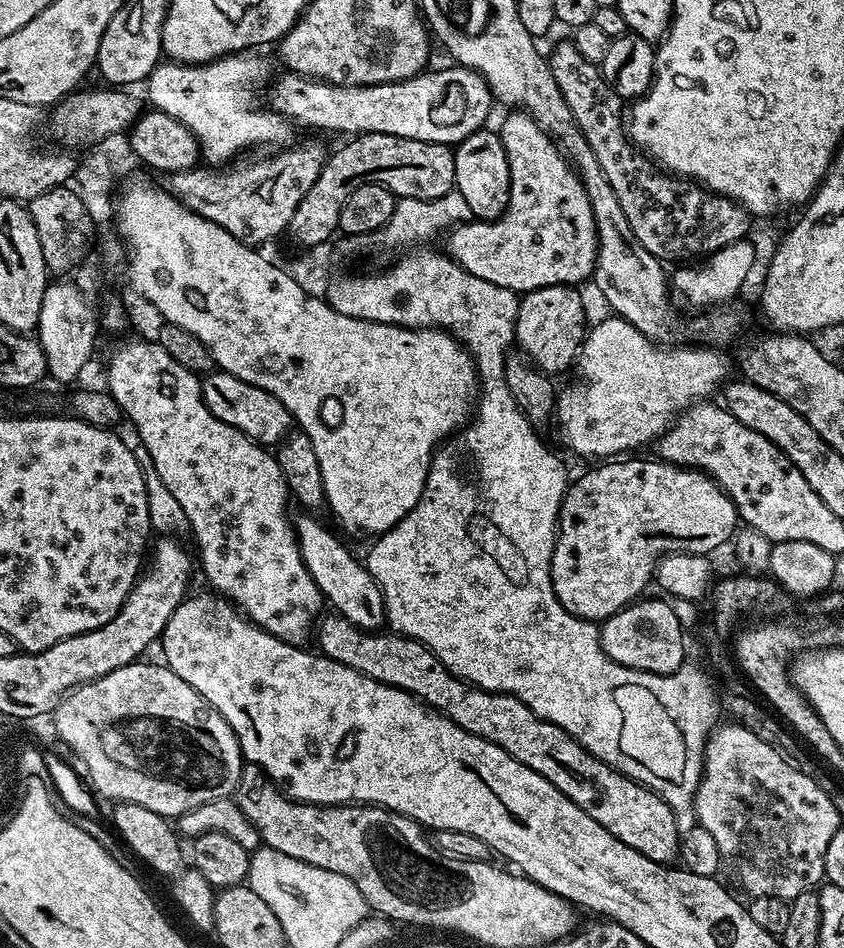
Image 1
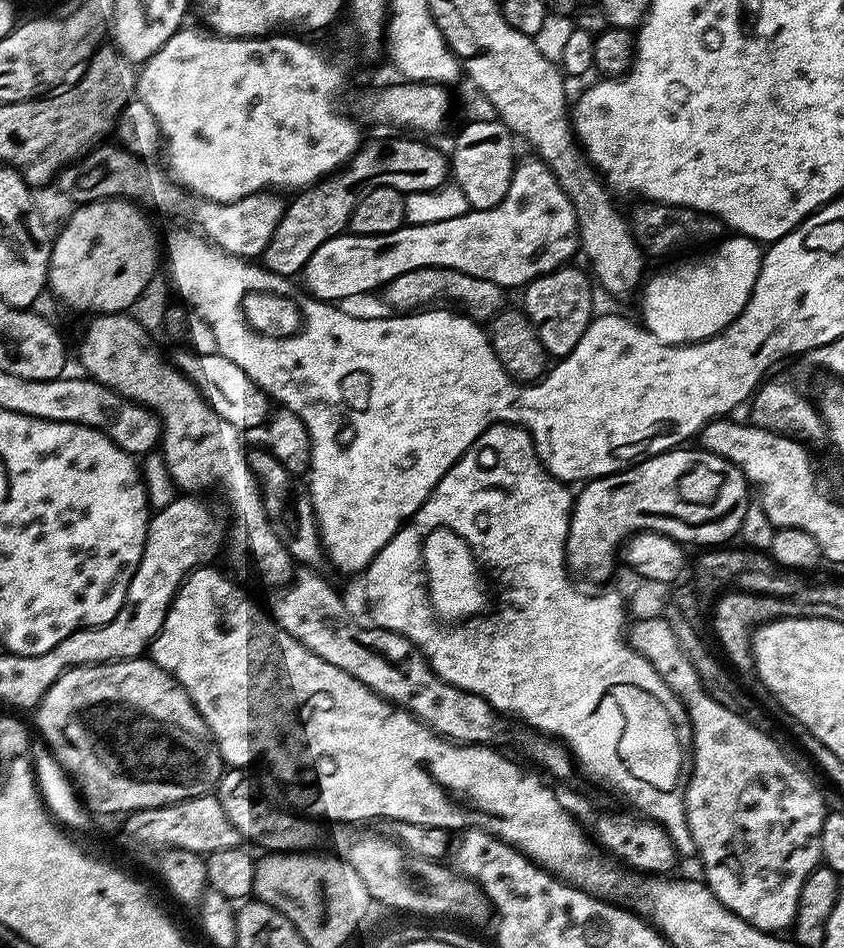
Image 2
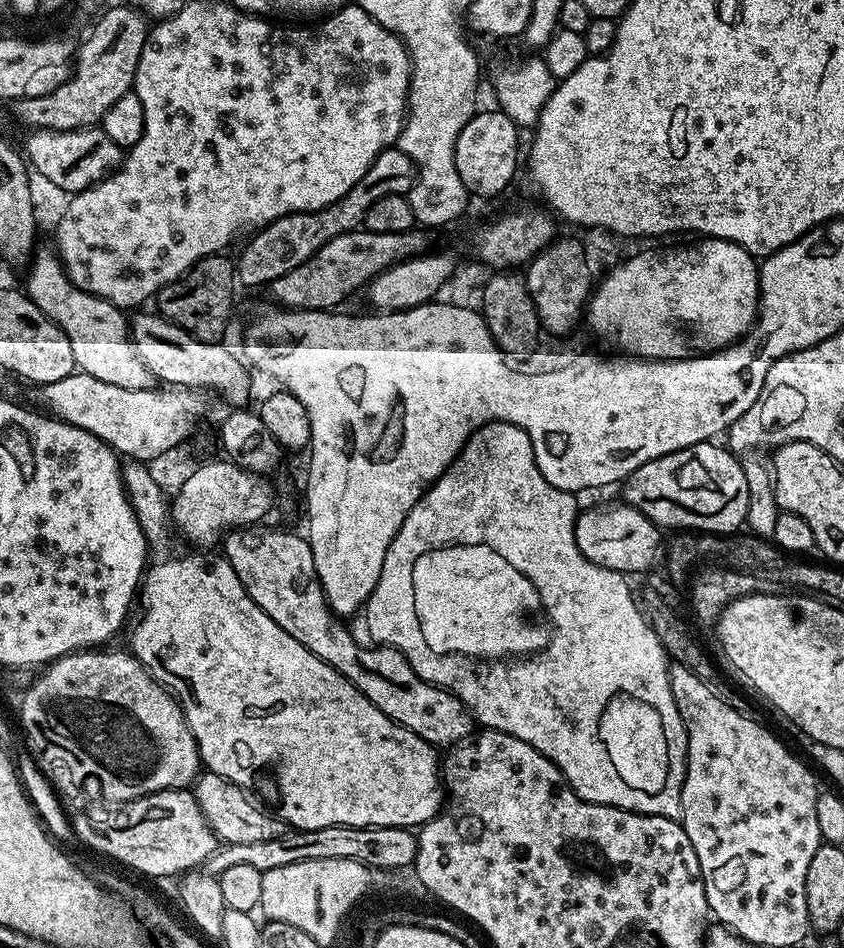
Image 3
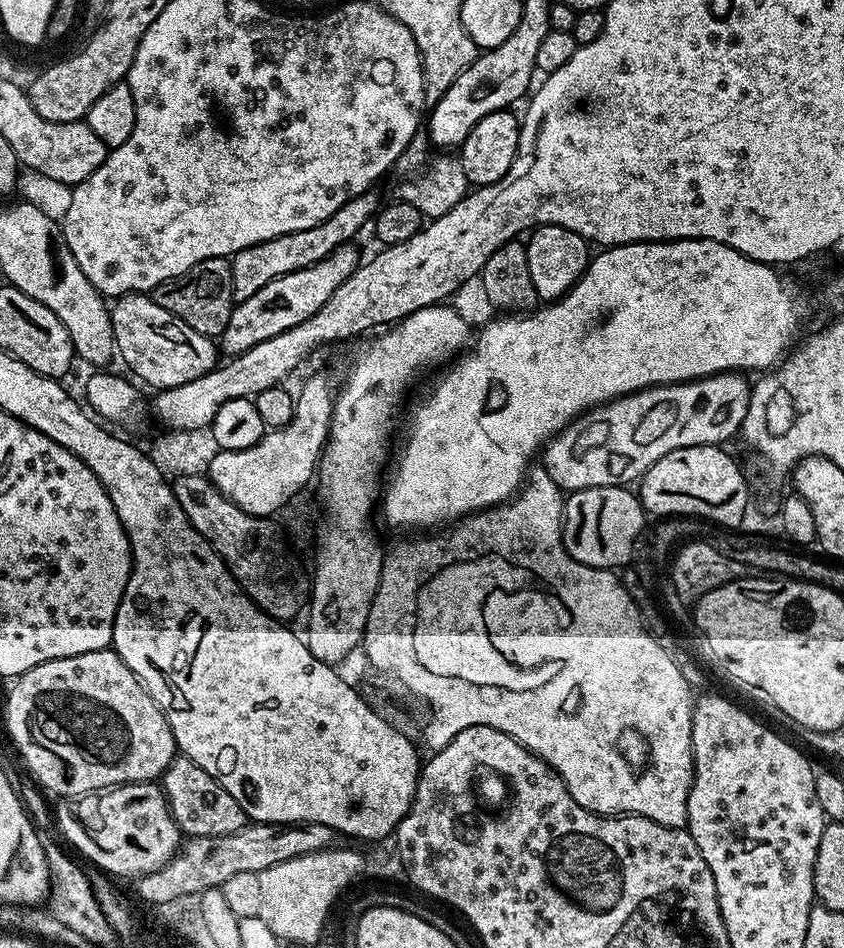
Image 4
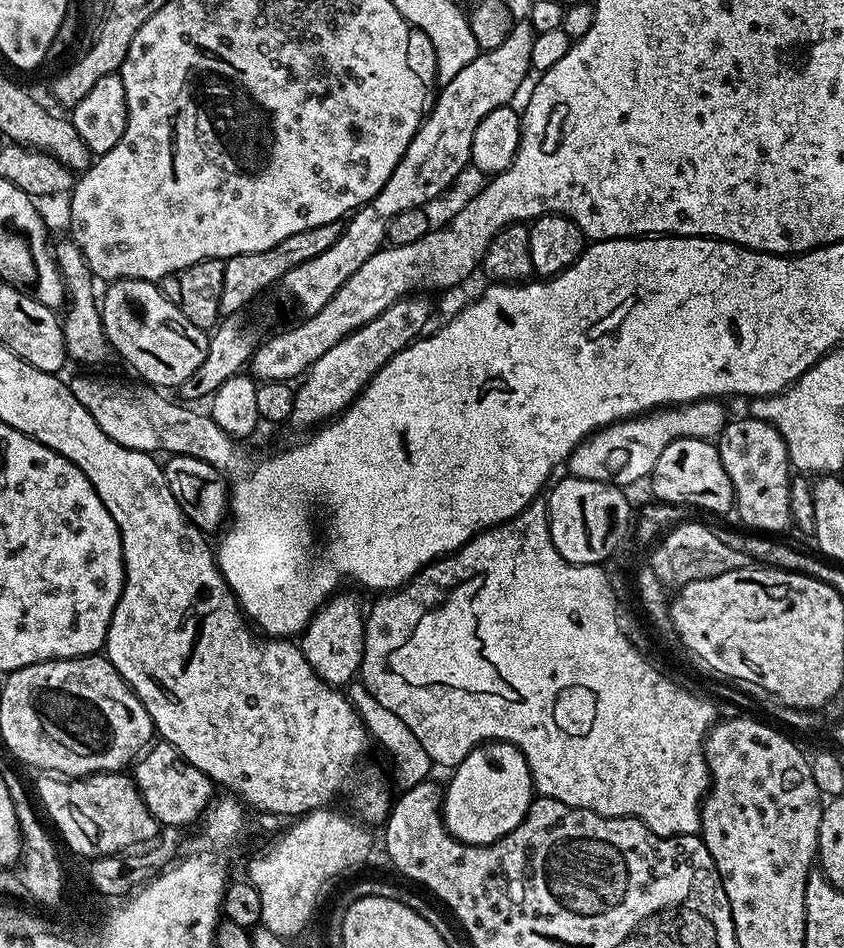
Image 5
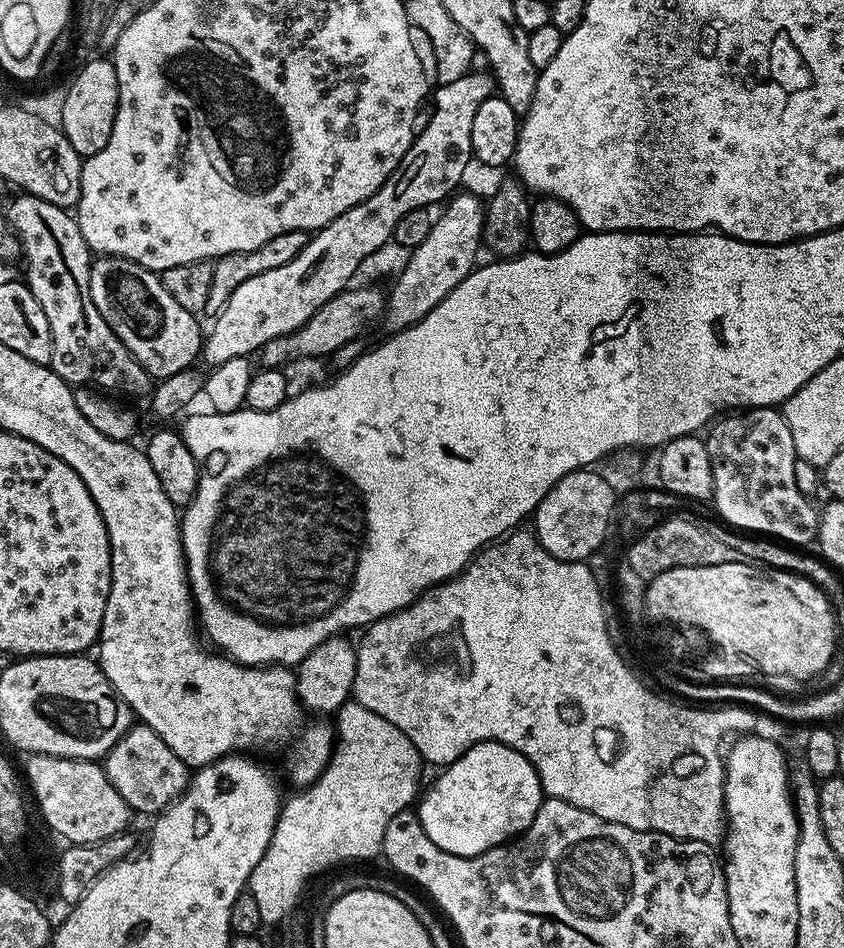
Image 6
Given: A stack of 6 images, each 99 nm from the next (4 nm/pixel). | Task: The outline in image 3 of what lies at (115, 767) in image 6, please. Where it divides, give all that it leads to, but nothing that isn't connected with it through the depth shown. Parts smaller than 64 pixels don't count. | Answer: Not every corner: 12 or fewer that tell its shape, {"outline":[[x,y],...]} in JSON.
{"outline":[[205,771],[196,801],[226,844],[286,831],[245,789]]}

